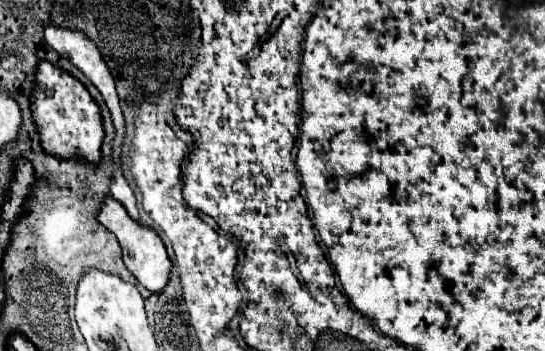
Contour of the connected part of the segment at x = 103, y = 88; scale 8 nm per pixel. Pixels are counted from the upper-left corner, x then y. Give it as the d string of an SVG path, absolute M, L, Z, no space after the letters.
M48 23L44 25L44 35L46 35L46 41L48 45L58 51L62 57L70 59L92 83L94 87L104 95L104 101L106 101L106 107L110 109L110 115L112 115L112 123L114 123L114 129L116 129L116 137L118 141L124 139L124 131L126 131L126 125L124 125L124 117L122 117L122 111L120 111L120 103L118 103L118 95L116 95L116 89L114 89L114 79L112 79L112 73L108 69L108 65L104 63L102 59L102 53L98 51L96 43L92 39L88 39L86 33L82 31L72 31L72 29L66 29L66 27L58 27L54 23Z

